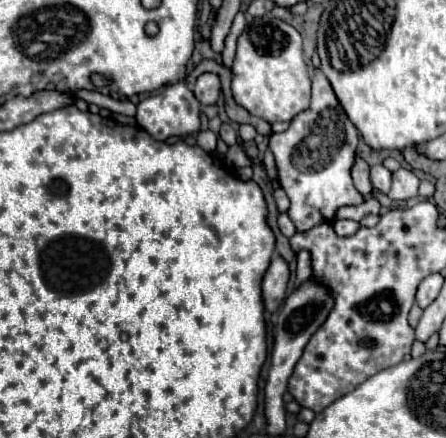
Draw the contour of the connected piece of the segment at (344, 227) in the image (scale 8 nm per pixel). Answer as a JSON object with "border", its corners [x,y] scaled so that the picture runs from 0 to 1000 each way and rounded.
{"border":[[[756,500],[747,509],[747,518],[758,539],[776,541],[791,539],[809,521],[809,511],[796,502]]]}

